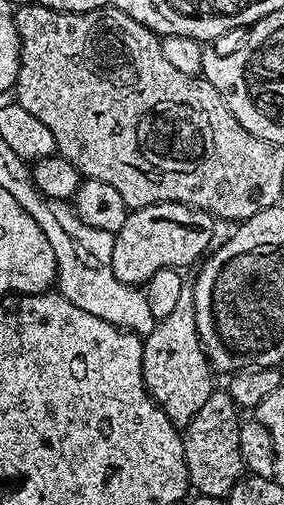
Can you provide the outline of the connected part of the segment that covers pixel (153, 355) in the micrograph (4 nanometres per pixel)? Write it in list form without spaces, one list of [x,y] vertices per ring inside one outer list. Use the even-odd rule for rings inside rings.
[[[184,287],[170,314],[155,324],[142,342],[142,381],[150,397],[174,425],[185,427],[216,391],[215,374],[196,331],[193,288]],[[211,373],[211,374],[210,374]]]

